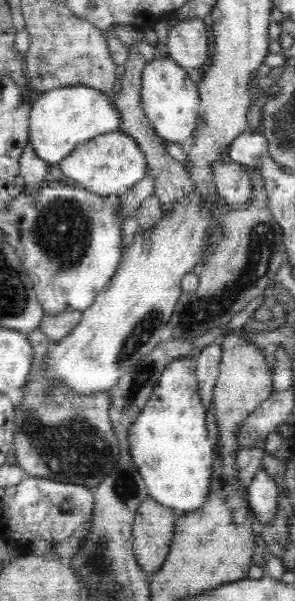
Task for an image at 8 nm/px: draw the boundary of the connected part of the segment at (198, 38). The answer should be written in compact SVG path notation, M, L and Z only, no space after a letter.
M207 20L179 21L168 31L169 58L183 69L201 69L212 55L209 26Z

